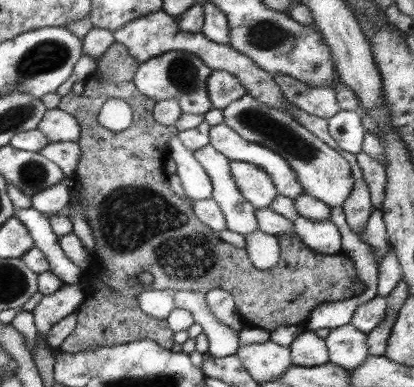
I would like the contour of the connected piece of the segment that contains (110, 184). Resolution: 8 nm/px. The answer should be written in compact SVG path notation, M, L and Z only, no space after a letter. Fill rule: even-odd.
M113 43L97 58L97 71L85 82L81 95L67 91L61 95L57 109L75 117L80 127L77 144L79 146L79 161L75 167L75 180L79 182L79 210L85 222L91 228L95 248L91 251L93 261L79 284L84 287L85 296L76 310L75 329L67 336L59 351L75 354L88 348L115 346L137 340L151 340L160 348L172 348L172 331L166 321L153 320L139 309L137 294L145 290L169 289L207 292L212 288L220 288L231 292L237 288L238 293L231 294L233 307L245 325L272 332L281 325L305 324L309 313L321 303L330 304L332 301L347 303L351 293L351 282L357 282L355 265L347 255L337 252L335 255L316 253L303 244L294 231L285 231L277 235L280 248L279 260L267 270L257 270L249 261L247 251L219 240L217 233L211 232L205 224L201 224L193 212L193 200L175 196L169 189L163 162L168 156L169 138L177 134L174 126L162 126L153 119L153 100L139 93L133 84L133 77L139 61L129 56L123 44ZM109 98L120 98L132 110L131 125L122 132L110 132L97 123L97 113L101 105ZM140 272L149 272L153 280L149 284L141 283L138 279Z

